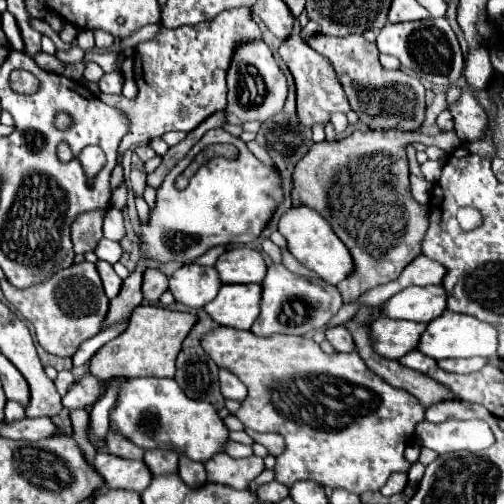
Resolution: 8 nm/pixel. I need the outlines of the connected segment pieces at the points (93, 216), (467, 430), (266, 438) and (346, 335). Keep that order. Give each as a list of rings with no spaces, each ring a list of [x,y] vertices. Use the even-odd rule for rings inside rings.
[[[92,211],[80,215],[72,223],[72,243],[76,253],[84,255],[96,249],[98,241],[102,239],[102,219],[104,219],[104,211]]]
[[[472,419],[472,421],[444,421],[444,423],[430,423],[422,421],[416,425],[416,439],[424,447],[436,451],[436,453],[450,453],[450,451],[482,451],[488,449],[494,443],[494,435],[486,421]]]
[[[246,429],[246,433],[248,433],[256,443],[264,445],[264,447],[266,447],[272,455],[276,455],[276,457],[278,457],[278,455],[284,451],[284,447],[286,447],[282,435],[276,435],[276,433],[256,433],[256,431],[252,431],[252,429]]]
[[[338,325],[338,327],[332,327],[326,331],[326,339],[332,343],[332,347],[336,351],[344,351],[344,353],[350,353],[354,351],[354,341],[352,341],[352,335],[350,331],[344,327],[344,325]]]

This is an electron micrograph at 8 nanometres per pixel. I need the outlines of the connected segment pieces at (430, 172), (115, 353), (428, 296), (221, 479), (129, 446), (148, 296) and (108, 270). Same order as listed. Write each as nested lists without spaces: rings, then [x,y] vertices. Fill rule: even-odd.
[[[426,161],[426,163],[422,163],[422,175],[424,175],[424,179],[428,181],[428,183],[436,183],[438,179],[440,179],[440,173],[442,173],[442,161]]]
[[[140,305],[132,313],[128,329],[92,357],[90,373],[102,381],[112,377],[174,377],[176,357],[194,323],[196,315],[192,313],[170,311],[160,305]]]
[[[442,285],[408,287],[384,303],[384,315],[392,319],[408,319],[430,323],[446,309],[446,291]]]
[[[214,455],[206,463],[206,473],[210,481],[230,485],[234,489],[246,489],[248,483],[264,471],[262,457],[232,459],[230,455]]]
[[[110,427],[108,435],[106,435],[106,445],[112,455],[124,457],[124,459],[142,459],[144,457],[144,449],[136,447],[130,439],[124,439],[124,435],[120,435],[116,431],[116,427]]]
[[[148,269],[144,273],[142,291],[146,301],[158,301],[166,289],[168,289],[168,277],[160,269]]]
[[[98,261],[98,263],[96,263],[96,267],[98,267],[98,273],[100,273],[100,277],[102,277],[106,297],[108,297],[108,299],[114,299],[114,297],[120,293],[122,279],[114,273],[112,265],[110,265],[110,263],[106,263],[106,261]]]

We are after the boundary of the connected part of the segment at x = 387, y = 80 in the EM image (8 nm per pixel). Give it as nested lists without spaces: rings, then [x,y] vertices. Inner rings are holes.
[[[320,33],[320,35],[310,37],[308,45],[314,51],[318,51],[320,55],[324,55],[332,63],[332,67],[334,67],[334,71],[336,71],[336,75],[338,75],[338,79],[340,79],[340,83],[342,83],[342,87],[346,91],[350,107],[358,113],[358,117],[360,117],[362,123],[366,123],[372,129],[394,129],[394,127],[404,129],[404,131],[416,131],[416,129],[420,129],[420,125],[424,123],[424,109],[426,109],[426,103],[424,103],[424,85],[416,77],[410,77],[410,75],[402,73],[400,69],[396,69],[396,71],[384,69],[380,65],[380,61],[378,61],[378,47],[376,47],[376,43],[366,41],[362,35],[328,37],[328,35]]]

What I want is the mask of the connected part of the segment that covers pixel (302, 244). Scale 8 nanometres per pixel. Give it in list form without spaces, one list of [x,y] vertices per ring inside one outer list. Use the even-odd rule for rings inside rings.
[[[304,205],[288,209],[278,223],[278,231],[286,237],[288,241],[288,251],[308,269],[316,271],[326,283],[338,285],[342,279],[346,279],[354,271],[354,259],[346,245],[338,239],[338,235],[332,231],[330,223],[322,217],[316,215],[314,209],[308,209]]]

